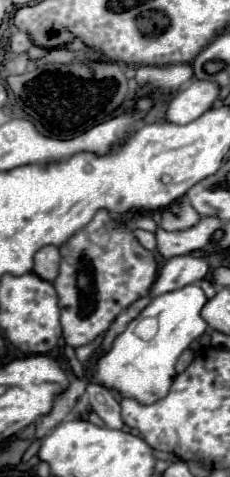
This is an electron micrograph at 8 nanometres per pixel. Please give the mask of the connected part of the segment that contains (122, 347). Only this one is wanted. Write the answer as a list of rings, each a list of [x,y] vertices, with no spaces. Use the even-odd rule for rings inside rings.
[[[186,285],[182,289],[154,297],[152,303],[138,315],[138,319],[134,319],[126,327],[126,331],[116,337],[110,351],[98,359],[96,365],[98,383],[116,389],[124,397],[132,397],[140,403],[154,403],[162,399],[176,377],[174,371],[176,359],[184,349],[188,349],[188,345],[194,339],[198,339],[208,329],[208,323],[200,315],[204,305],[206,305],[206,295],[200,289],[200,285]],[[146,317],[154,317],[158,321],[158,331],[150,341],[144,341],[134,333],[136,325]]]

